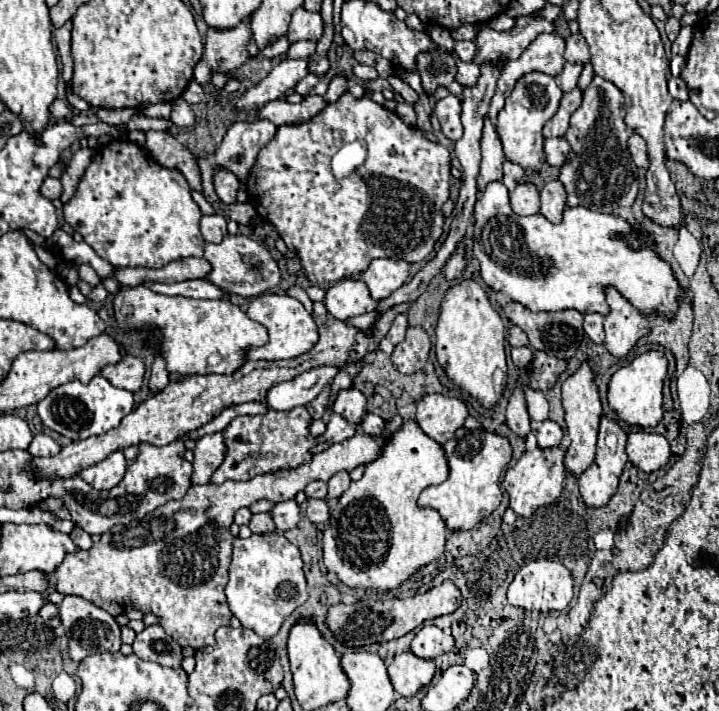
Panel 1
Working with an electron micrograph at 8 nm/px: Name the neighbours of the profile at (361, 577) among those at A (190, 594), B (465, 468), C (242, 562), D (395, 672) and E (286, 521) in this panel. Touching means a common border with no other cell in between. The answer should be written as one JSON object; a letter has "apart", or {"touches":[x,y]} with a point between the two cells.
{"A":{"touches":[379,453]},"B":{"touches":[437,484]},"C":"apart","D":"apart","E":"apart"}

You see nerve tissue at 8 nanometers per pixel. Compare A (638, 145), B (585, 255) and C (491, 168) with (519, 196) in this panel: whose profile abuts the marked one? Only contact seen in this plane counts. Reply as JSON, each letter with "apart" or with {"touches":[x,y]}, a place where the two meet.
{"A":"apart","B":{"touches":[517,213]},"C":"apart"}

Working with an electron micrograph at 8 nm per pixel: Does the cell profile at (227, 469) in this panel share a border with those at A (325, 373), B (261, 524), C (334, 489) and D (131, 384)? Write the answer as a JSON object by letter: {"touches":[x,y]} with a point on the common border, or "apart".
{"A":{"touches":[288,409]},"B":"apart","C":"apart","D":"apart"}

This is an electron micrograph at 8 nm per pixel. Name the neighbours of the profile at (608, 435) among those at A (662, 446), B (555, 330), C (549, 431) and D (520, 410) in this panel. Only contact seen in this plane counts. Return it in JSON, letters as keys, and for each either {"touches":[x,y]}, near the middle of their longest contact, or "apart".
{"A":{"touches":[625,449]},"B":"apart","C":"apart","D":"apart"}

